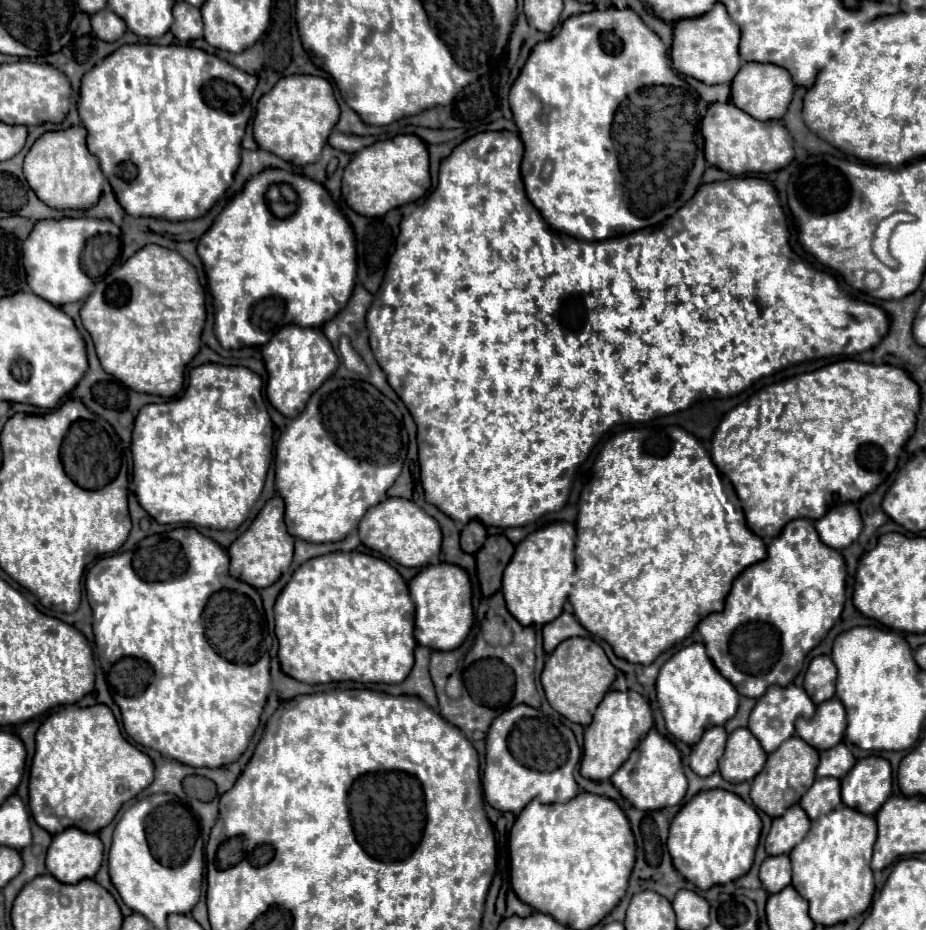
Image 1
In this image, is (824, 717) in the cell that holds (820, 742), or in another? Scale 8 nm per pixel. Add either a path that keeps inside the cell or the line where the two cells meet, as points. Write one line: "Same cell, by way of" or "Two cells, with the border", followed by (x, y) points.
Same cell, by way of (820, 730)

